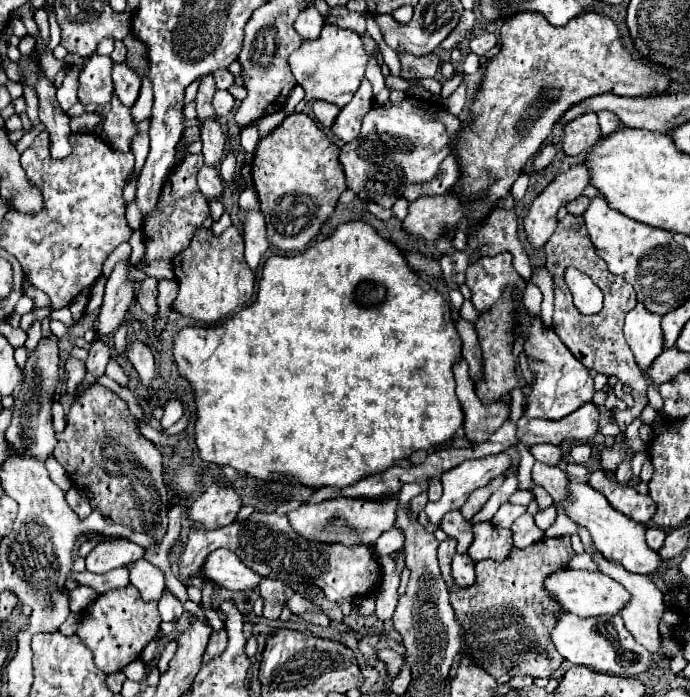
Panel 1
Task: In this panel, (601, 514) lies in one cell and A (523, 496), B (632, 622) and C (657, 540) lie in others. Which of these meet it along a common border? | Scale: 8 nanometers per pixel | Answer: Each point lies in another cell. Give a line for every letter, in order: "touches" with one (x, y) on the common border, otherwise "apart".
A: apart
B: touches (623, 566)
C: touches (647, 542)

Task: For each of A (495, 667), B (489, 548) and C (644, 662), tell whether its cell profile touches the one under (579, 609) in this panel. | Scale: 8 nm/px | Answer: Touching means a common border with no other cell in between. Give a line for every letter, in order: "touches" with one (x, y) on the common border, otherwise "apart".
A: touches (551, 592)
B: apart
C: touches (593, 616)

